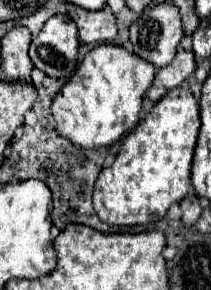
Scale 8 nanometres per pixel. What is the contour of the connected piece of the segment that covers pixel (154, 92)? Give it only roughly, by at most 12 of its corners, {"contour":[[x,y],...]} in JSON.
{"contour":[[179,47],[157,71],[145,97],[159,101],[195,71],[193,53]]}

